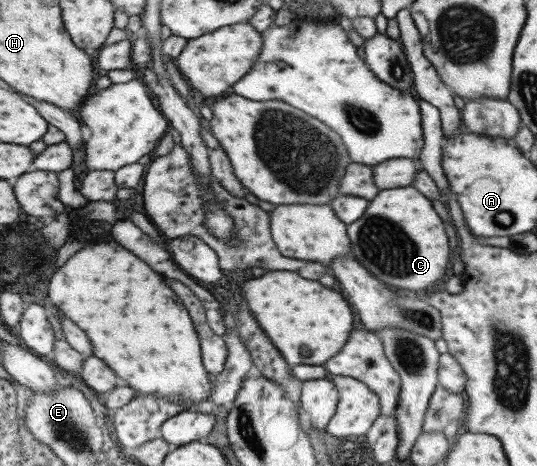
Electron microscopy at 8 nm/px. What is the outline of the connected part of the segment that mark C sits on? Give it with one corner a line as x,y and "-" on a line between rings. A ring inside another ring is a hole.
415,186
382,190
369,202
365,215
350,225
353,257
384,284
425,289
439,283
451,263
451,243
431,198

